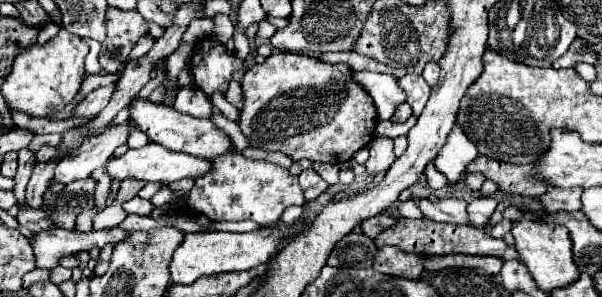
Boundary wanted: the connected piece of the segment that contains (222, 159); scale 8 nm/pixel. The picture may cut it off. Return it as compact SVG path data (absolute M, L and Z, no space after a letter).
M224 154L214 160L214 170L196 180L188 196L188 208L200 212L212 220L246 220L252 218L258 224L274 224L282 212L292 206L304 206L304 194L298 186L298 176L292 176L288 168L244 158L242 154Z

